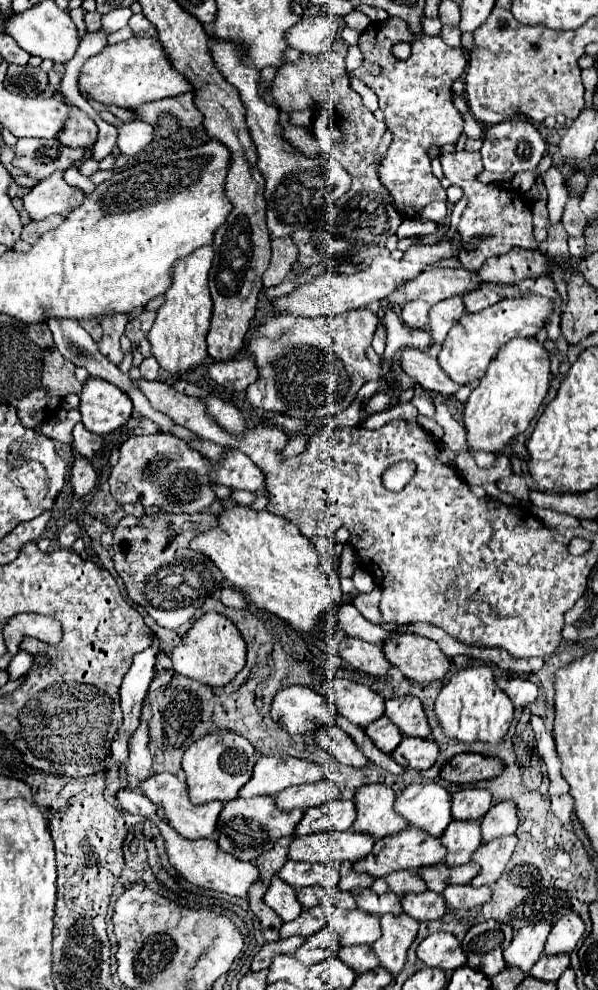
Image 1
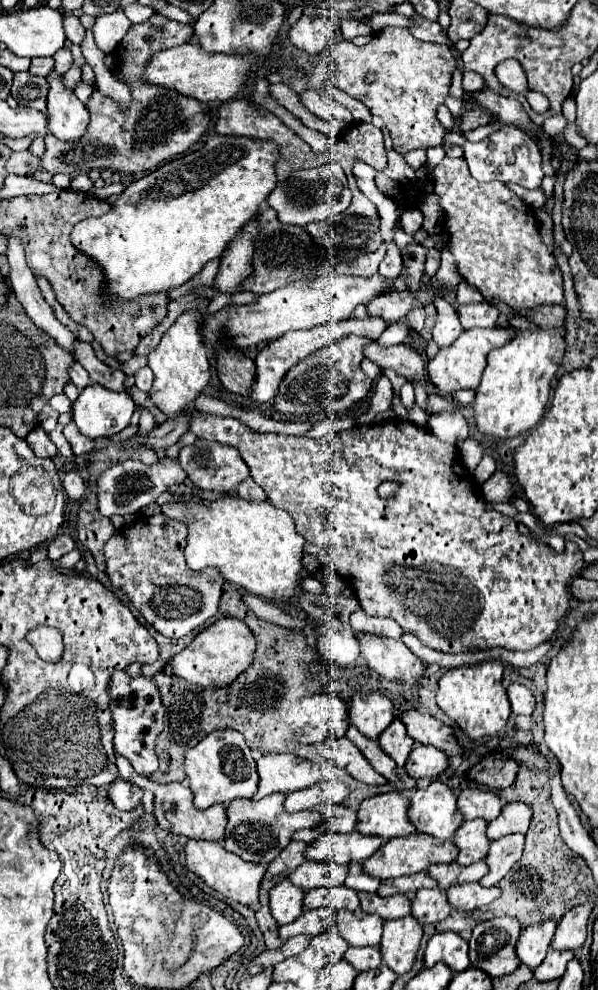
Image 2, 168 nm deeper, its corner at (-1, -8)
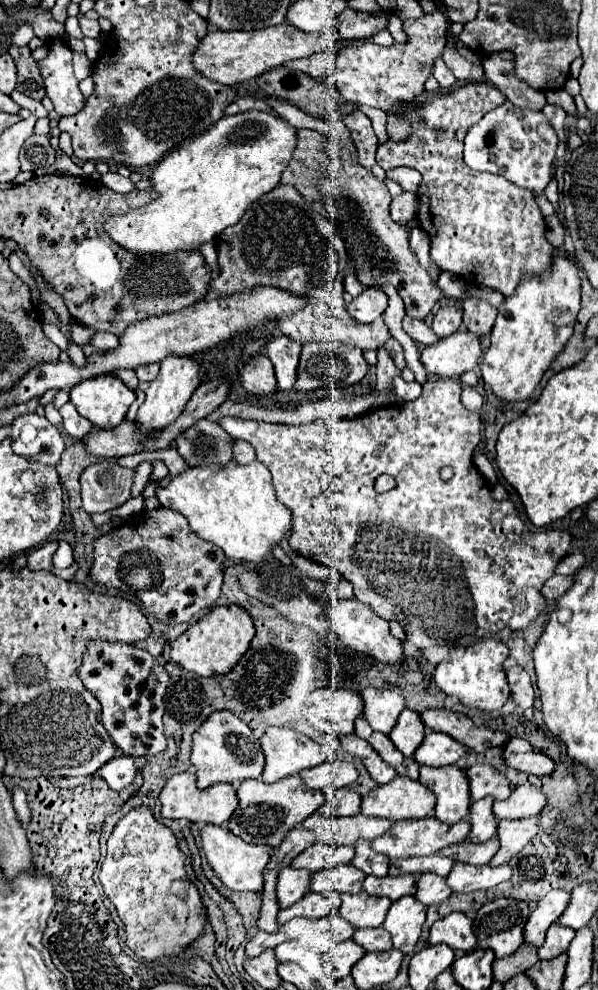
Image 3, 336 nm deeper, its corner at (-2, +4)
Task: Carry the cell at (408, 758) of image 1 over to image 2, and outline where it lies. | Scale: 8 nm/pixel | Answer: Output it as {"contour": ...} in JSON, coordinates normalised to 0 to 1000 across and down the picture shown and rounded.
{"contour":[[[696,754],[679,772],[676,772],[676,778],[689,784],[689,786],[722,786],[722,784],[732,784],[742,776],[749,774],[746,770],[746,762],[726,754]]]}

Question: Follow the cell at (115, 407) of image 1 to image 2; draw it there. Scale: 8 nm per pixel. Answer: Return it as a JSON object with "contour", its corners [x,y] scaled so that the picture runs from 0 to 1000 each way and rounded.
{"contour":[[[167,388],[144,390],[120,410],[130,434],[147,442],[191,440],[204,436],[221,422],[227,408],[207,396],[177,394]]]}

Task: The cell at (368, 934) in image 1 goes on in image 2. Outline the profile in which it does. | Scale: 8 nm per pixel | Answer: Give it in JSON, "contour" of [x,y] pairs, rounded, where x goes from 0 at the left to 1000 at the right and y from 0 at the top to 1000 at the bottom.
{"contour":[[[602,917],[592,921],[565,919],[562,933],[565,933],[569,945],[585,956],[635,956],[642,929],[632,927],[629,923],[612,923]]]}

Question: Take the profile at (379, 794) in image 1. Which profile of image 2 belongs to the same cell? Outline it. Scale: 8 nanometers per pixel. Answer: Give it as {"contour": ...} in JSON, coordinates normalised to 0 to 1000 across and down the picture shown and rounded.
{"contour":[[[645,800],[612,806],[599,818],[595,838],[609,844],[635,844],[642,848],[686,844],[696,840],[679,824],[682,806],[669,800]]]}

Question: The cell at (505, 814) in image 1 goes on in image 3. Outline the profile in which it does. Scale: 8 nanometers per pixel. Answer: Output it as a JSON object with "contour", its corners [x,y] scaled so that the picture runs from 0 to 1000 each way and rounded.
{"contour":[[[865,794],[848,808],[834,808],[824,814],[824,822],[831,828],[861,828],[861,826],[885,826],[901,824],[911,816],[915,806],[898,794]]]}

